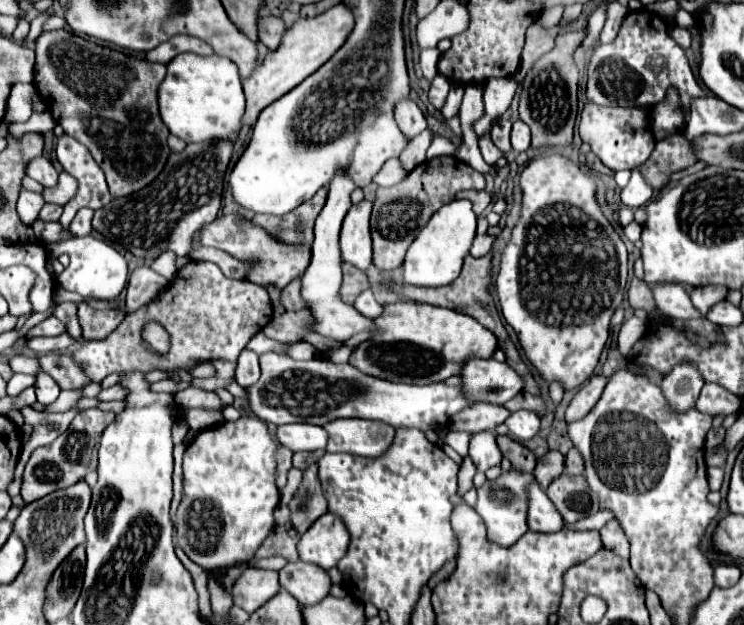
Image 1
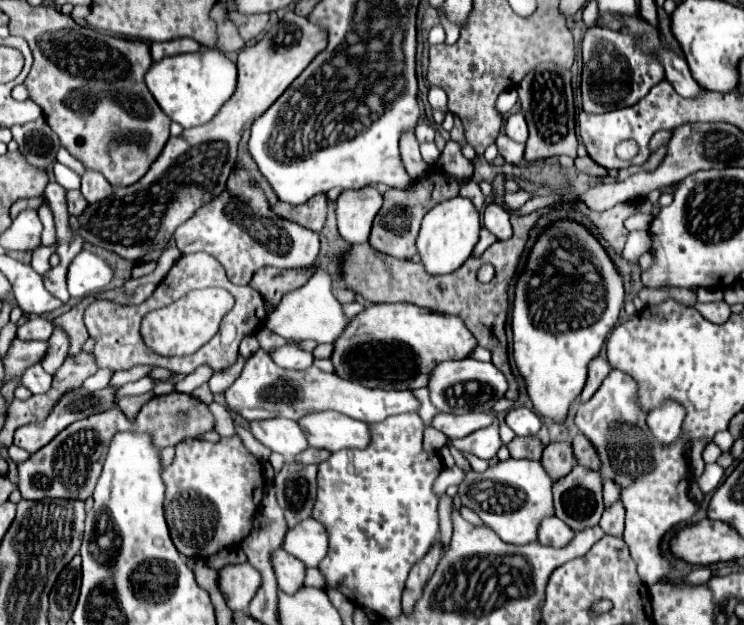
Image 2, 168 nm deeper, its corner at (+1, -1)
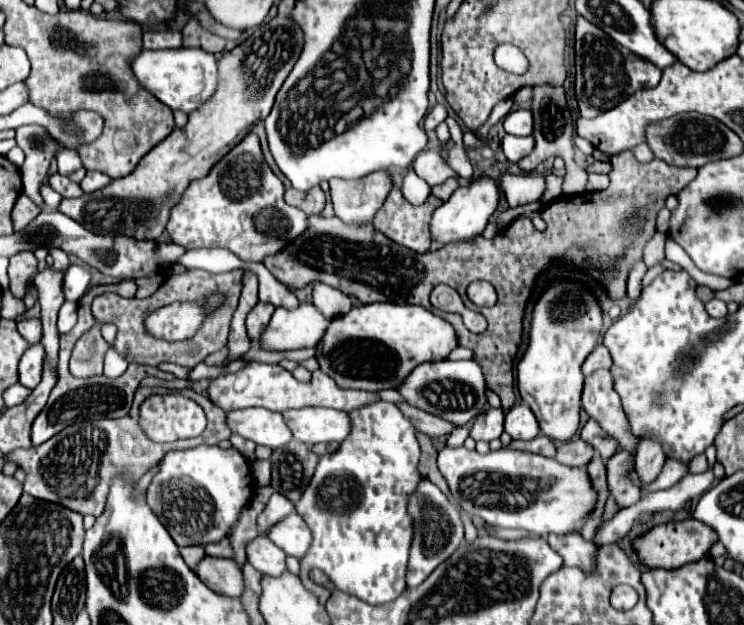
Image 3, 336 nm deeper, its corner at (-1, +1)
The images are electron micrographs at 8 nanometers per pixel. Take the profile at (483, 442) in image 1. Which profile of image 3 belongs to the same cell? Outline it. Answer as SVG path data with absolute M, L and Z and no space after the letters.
M488 408L486 412L478 414L478 418L472 424L470 436L474 440L494 440L500 438L500 434L504 432L504 410L502 408Z

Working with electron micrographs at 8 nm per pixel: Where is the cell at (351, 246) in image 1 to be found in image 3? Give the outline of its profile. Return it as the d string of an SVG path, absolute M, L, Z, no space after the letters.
M386 170L368 174L354 182L342 178L330 180L330 196L334 212L348 224L366 224L372 222L374 214L384 204L394 182Z

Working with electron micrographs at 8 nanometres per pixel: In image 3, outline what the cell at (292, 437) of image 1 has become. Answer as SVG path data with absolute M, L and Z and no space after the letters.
M264 408L230 410L226 414L226 424L234 434L240 434L256 444L264 444L272 450L286 446L292 438L282 414Z

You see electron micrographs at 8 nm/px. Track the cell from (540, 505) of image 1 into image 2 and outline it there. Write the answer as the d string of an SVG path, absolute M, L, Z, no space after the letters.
M548 516L540 522L540 528L538 528L538 540L542 544L548 544L548 546L564 546L572 540L574 532L572 528L568 528L568 524L564 524L560 518L556 516Z

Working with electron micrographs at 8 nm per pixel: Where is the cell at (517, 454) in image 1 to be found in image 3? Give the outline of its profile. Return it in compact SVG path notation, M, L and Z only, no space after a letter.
M544 434L536 436L536 438L528 440L528 442L524 442L524 440L512 440L510 448L514 448L514 450L524 450L524 452L534 452L534 454L542 454L542 456L548 456L548 458L550 458L550 456L554 458L554 454L556 454L554 442L552 442L548 436L544 436Z

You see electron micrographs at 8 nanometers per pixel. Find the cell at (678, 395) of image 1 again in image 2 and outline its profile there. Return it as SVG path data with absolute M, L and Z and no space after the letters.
M664 400L664 404L660 404L660 408L654 408L648 414L648 426L658 442L670 444L678 438L684 416L686 416L684 406L676 404L676 400Z

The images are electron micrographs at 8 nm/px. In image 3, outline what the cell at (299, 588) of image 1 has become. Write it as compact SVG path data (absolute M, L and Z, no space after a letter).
M258 536L252 542L248 542L246 556L248 562L262 574L280 576L286 570L286 554L278 546L274 546L270 538Z

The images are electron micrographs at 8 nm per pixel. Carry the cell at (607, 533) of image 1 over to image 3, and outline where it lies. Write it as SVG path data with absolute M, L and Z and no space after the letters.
M620 448L606 462L606 466L608 466L608 488L610 488L610 496L616 498L616 502L620 504L620 508L626 508L626 506L638 502L640 500L640 488L628 478L628 474L634 468L632 454Z

